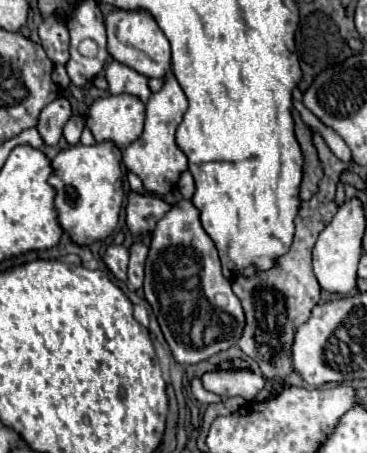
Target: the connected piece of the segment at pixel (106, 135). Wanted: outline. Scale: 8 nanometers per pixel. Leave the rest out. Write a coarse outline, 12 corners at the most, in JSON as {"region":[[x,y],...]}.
{"region":[[107,95],[89,105],[97,143],[127,147],[143,133],[145,103]]}

